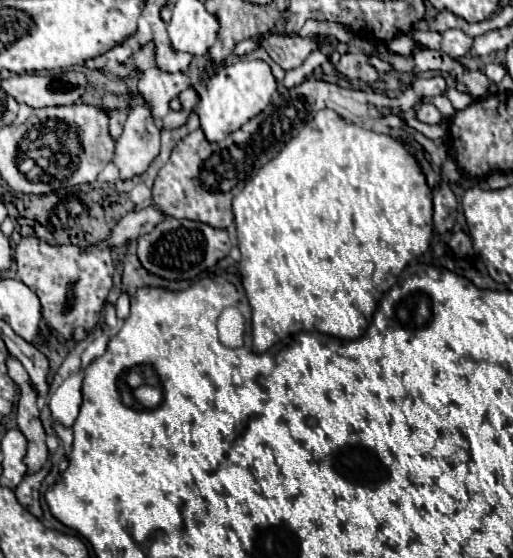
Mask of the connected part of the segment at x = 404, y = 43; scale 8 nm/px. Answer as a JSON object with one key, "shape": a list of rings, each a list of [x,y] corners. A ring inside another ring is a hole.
{"shape":[[[405,34],[396,36],[388,47],[392,52],[403,56],[413,54],[417,50],[416,42]]]}

